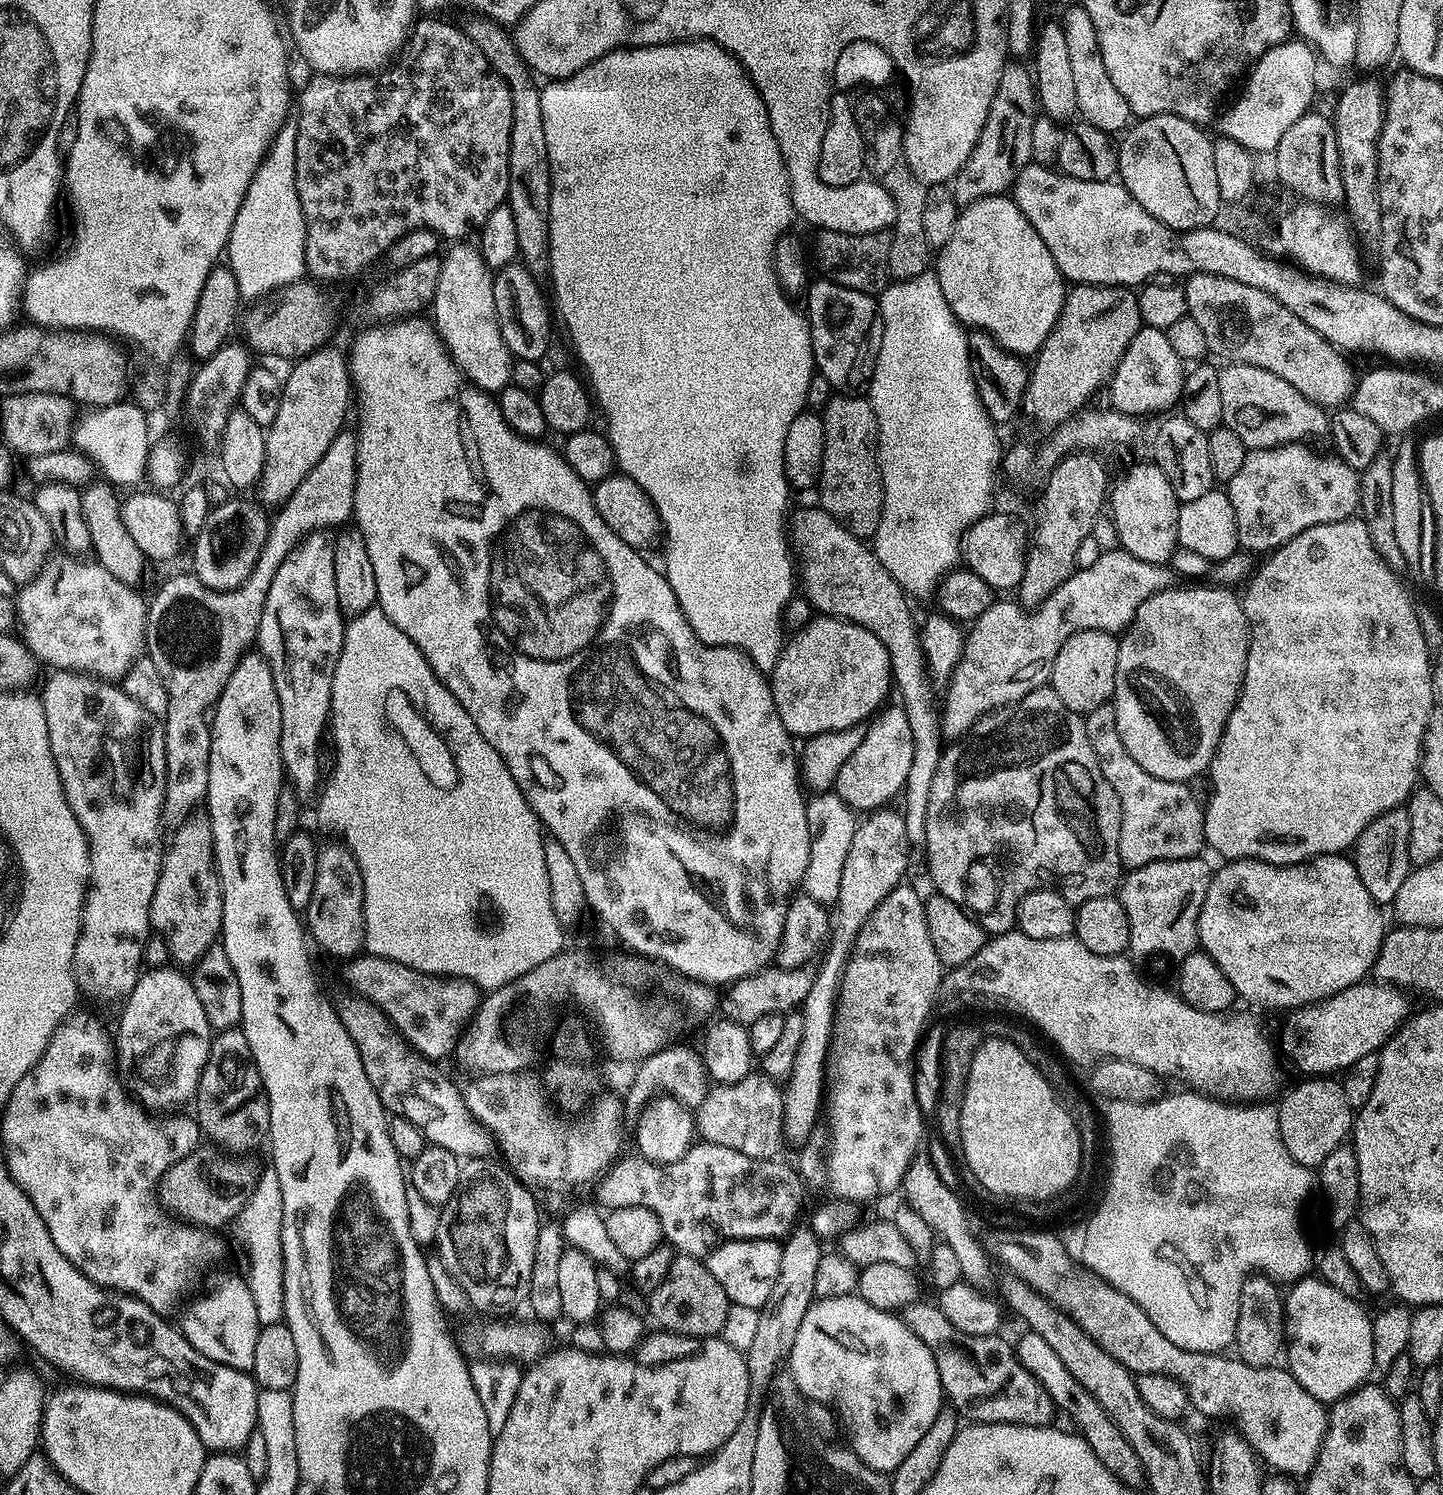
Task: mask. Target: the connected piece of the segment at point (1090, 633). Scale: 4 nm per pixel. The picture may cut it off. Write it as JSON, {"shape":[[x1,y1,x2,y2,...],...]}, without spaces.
{"shape":[[1082,630,1066,638,1066,642,1062,642,1062,650,1058,650,1058,658,1054,658,1050,681,1054,694,1058,694,1072,712,1081,714,1109,703,1116,694,1119,649,1119,639,1113,633,1102,630]]}

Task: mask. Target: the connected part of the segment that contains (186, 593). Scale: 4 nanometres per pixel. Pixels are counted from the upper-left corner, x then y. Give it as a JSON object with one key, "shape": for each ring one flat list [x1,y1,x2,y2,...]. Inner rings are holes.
{"shape":[[342,430,337,434,334,442,330,442,326,454,318,458,314,470,310,470,310,474,302,478,298,490,294,490,290,499,277,511,280,513,271,517,266,546,262,546,262,554,254,570,250,570,246,582,242,582,242,586,225,592,210,590,210,586,203,584,196,575,185,571,186,573,180,572,177,576,170,577,148,604,148,625,144,628,146,655,152,659,154,666,158,666,158,674,162,674,165,684,168,685,168,709,162,717,166,750,166,790,162,820,167,827,169,824,169,829,175,830,179,827,197,811,196,803,199,800,201,803,207,797,212,745,210,713,230,674,236,669,236,664,244,657,244,653,253,647,256,631,262,622,262,606,266,606,266,594,270,594,270,582,274,582,278,566,282,566,286,554,309,533,332,527,335,529,337,526,347,525,353,519,357,433,348,431]]}

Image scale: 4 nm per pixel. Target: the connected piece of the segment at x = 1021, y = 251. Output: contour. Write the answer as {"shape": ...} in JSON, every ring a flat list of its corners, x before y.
{"shape":[[1007,195,982,198,978,202,963,205,959,209,954,222,954,235,950,237,950,242,946,242,944,248,939,249,938,255,934,260,934,271,938,282,942,286,942,294,946,294,946,302,950,302,950,310,956,315,957,320,969,329,987,332,989,336,993,336,1013,356,1021,358,1035,357,1040,347,1046,342,1049,334,1054,330,1064,305,1066,281,1054,262,1054,254,1050,254,1050,250,1046,250,1046,242,1042,242,1042,238,1038,238,1038,230,1034,230,1034,226,1030,226,1026,214,1022,214,1022,210,1018,210,1018,206]]}

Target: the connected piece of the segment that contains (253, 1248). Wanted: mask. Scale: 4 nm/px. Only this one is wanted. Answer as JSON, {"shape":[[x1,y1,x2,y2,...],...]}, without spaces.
{"shape":[[252,1202,245,1203,242,1211,236,1215,234,1227,240,1231,240,1240,244,1243,244,1248,248,1251,248,1272,246,1279,250,1286,250,1294,254,1294,254,1306,258,1309,258,1322,261,1326,266,1324,278,1324,284,1318,284,1255,282,1254,282,1222,285,1217,279,1211,266,1213,256,1213,256,1208]]}

